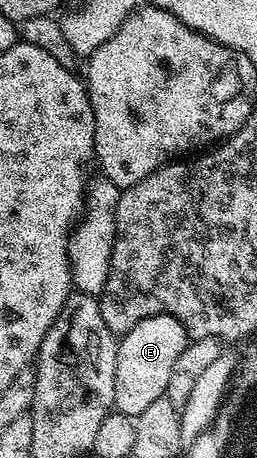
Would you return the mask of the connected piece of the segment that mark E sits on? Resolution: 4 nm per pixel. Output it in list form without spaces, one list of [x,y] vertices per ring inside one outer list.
[[[159,314],[134,324],[134,328],[130,328],[130,332],[119,339],[116,347],[113,407],[119,413],[134,419],[138,412],[143,412],[149,404],[154,404],[154,400],[163,398],[166,384],[170,380],[170,371],[189,341],[186,328],[182,328],[182,324],[174,320],[174,316]]]

